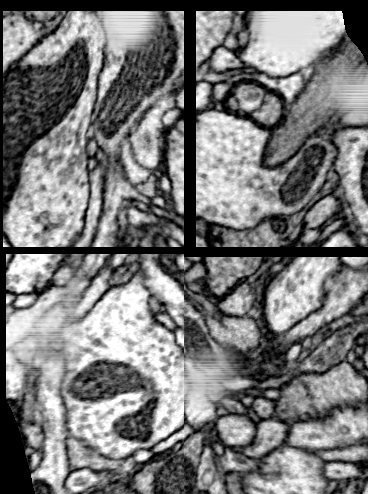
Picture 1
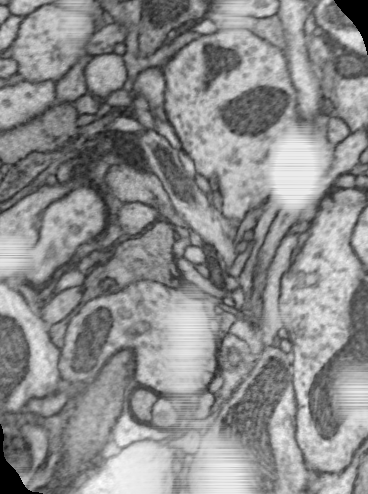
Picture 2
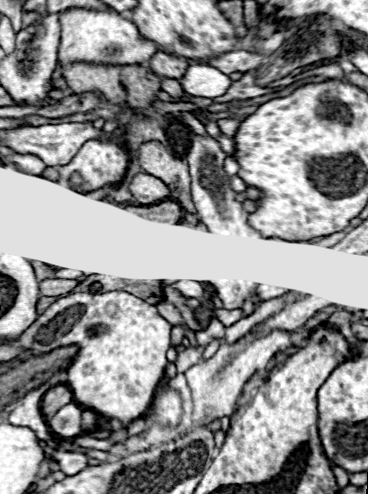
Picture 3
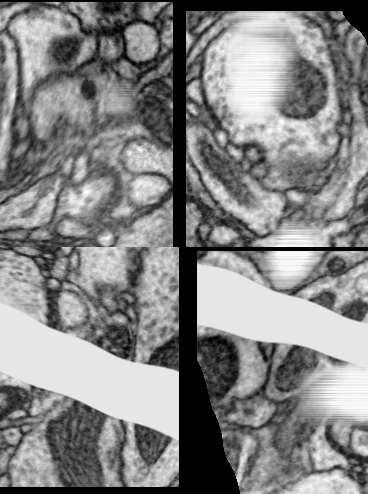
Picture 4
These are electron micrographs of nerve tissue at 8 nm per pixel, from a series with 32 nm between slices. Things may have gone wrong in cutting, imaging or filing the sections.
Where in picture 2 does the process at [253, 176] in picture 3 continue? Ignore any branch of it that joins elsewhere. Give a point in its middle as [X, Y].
[227, 101]

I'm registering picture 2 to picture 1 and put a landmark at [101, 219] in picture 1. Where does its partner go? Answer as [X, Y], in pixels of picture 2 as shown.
[266, 288]

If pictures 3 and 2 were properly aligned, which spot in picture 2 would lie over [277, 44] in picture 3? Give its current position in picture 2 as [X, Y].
[138, 8]

